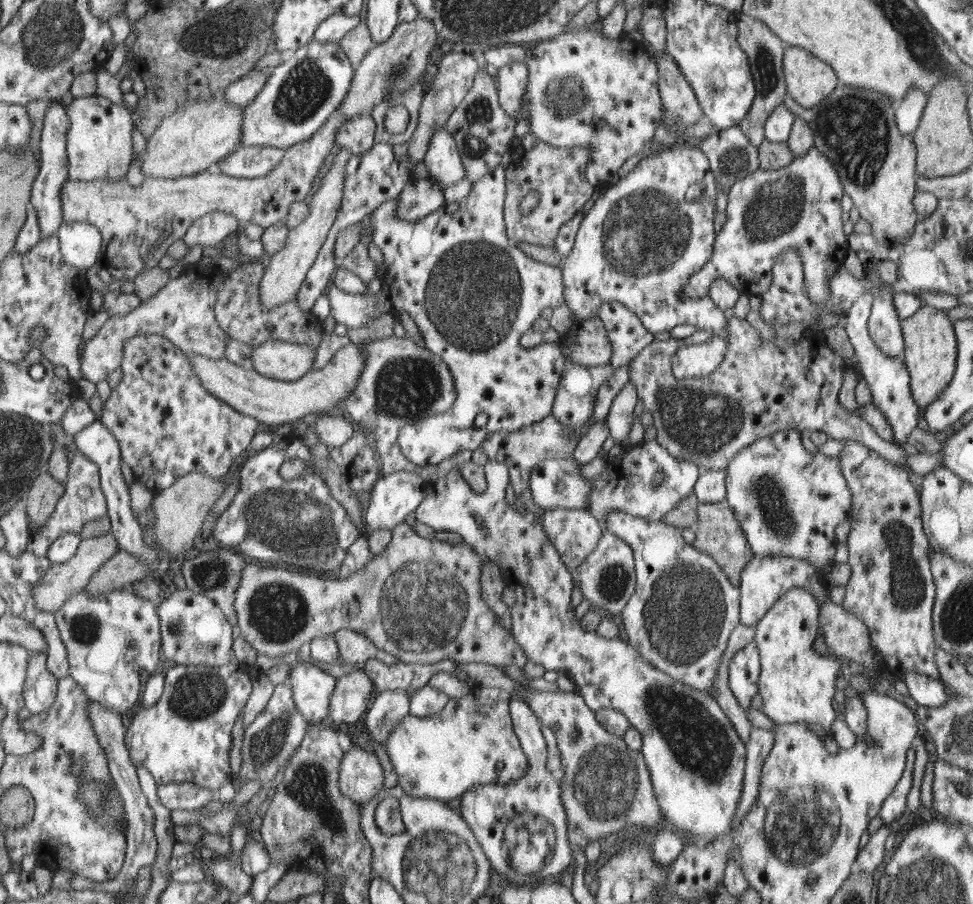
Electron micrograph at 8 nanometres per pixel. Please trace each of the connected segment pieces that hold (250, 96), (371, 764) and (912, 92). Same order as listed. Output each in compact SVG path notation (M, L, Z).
M262 70L247 72L246 75L240 77L230 87L227 87L221 94L224 101L240 105L242 108L250 106L250 103L256 98L256 95L262 90L268 76Z
M354 746L339 764L339 788L359 806L384 790L384 770L375 752Z
M910 88L906 92L906 96L900 100L900 104L898 104L900 108L896 110L896 124L904 136L913 136L916 132L928 98L928 93L922 92L918 88Z

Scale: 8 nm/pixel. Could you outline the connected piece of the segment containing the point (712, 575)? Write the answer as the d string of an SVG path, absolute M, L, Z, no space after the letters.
M611 510L604 524L606 530L627 541L635 551L638 583L634 594L628 599L627 606L621 612L628 643L639 649L652 666L662 669L692 688L712 694L712 683L725 654L728 636L734 626L739 626L738 610L742 607L742 593L709 553L703 553L694 545L686 543L680 530L663 520L648 521Z

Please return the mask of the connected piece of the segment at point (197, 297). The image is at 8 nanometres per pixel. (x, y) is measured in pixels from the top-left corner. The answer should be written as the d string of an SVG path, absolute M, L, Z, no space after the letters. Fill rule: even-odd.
M200 264L187 266L182 276L169 280L157 294L124 317L110 317L99 332L84 343L83 378L96 385L123 363L124 342L142 335L162 335L174 342L187 354L200 354L212 360L226 357L229 338L215 317L215 305L225 276L219 267Z

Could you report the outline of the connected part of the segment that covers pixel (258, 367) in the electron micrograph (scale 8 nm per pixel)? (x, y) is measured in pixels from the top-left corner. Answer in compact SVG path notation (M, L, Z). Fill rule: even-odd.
M267 340L252 350L254 371L272 380L290 383L314 370L316 345Z

